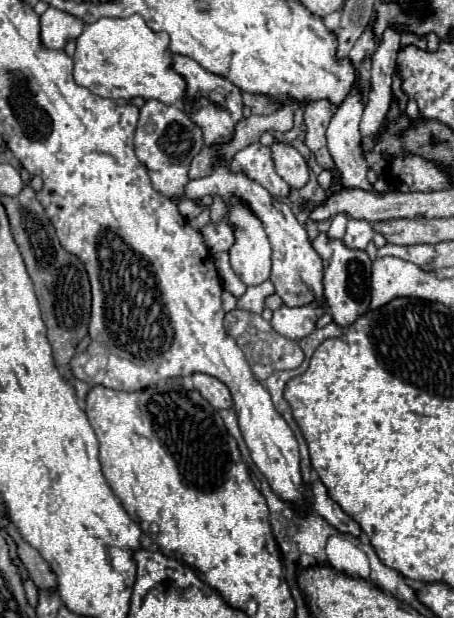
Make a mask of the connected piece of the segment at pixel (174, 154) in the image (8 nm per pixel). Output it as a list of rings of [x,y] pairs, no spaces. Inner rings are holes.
[[[148,100],[140,108],[140,118],[134,136],[134,152],[138,160],[148,168],[152,186],[172,198],[184,196],[184,186],[188,184],[188,168],[192,158],[202,150],[202,130],[190,120],[190,116],[176,106],[166,106],[158,100]]]

